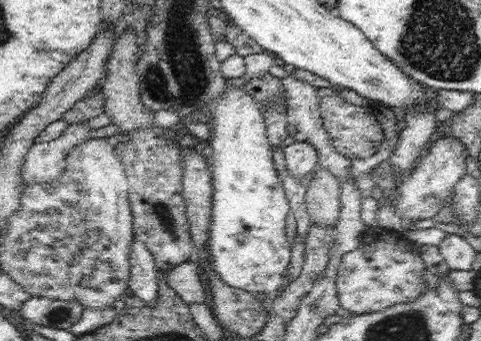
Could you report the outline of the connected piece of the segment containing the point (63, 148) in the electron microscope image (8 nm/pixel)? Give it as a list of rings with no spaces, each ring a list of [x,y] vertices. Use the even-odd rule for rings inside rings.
[[[70,124],[56,140],[35,143],[22,163],[20,172],[24,186],[30,184],[48,184],[62,174],[66,158],[78,146],[90,137],[90,127],[84,124]]]

